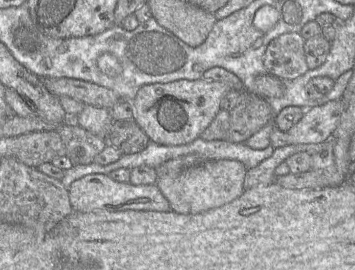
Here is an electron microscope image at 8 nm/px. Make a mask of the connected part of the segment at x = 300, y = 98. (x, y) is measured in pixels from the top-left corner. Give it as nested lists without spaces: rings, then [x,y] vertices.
[[[311,71],[305,73],[304,75],[291,80],[291,81],[283,81],[284,85],[284,93],[279,98],[270,98],[266,99],[268,104],[271,106],[273,111],[273,116],[275,117],[281,110],[289,106],[297,106],[304,110],[311,109],[317,106],[321,106],[326,104],[332,100],[327,100],[323,102],[323,100],[313,100],[309,98],[306,94],[305,88],[302,89],[303,83],[311,78]]]

